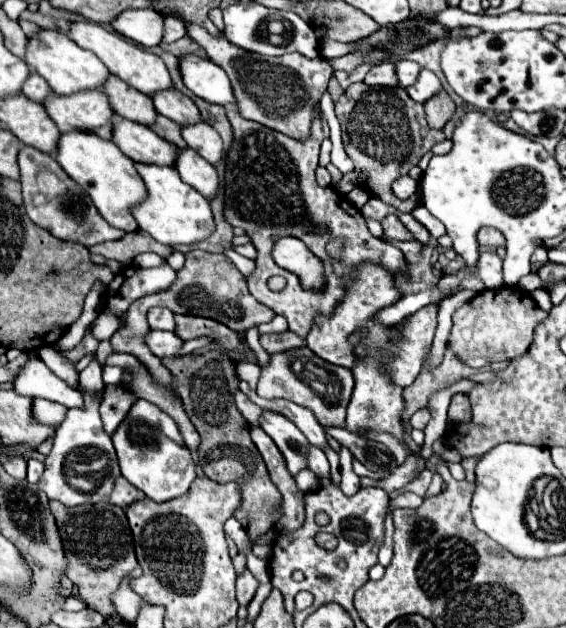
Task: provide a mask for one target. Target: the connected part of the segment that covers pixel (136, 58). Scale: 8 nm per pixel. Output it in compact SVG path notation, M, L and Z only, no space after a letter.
M77 21L77 23L71 23L71 39L87 49L87 51L93 51L105 65L107 69L119 77L121 81L125 81L127 85L135 87L137 91L145 93L145 95L153 95L155 91L163 91L163 89L173 89L173 81L169 77L169 71L165 67L165 63L153 55L153 53L147 53L145 49L141 49L137 43L125 39L123 35L119 33L113 33L113 31L107 31L103 25L99 23L89 23L89 21Z

